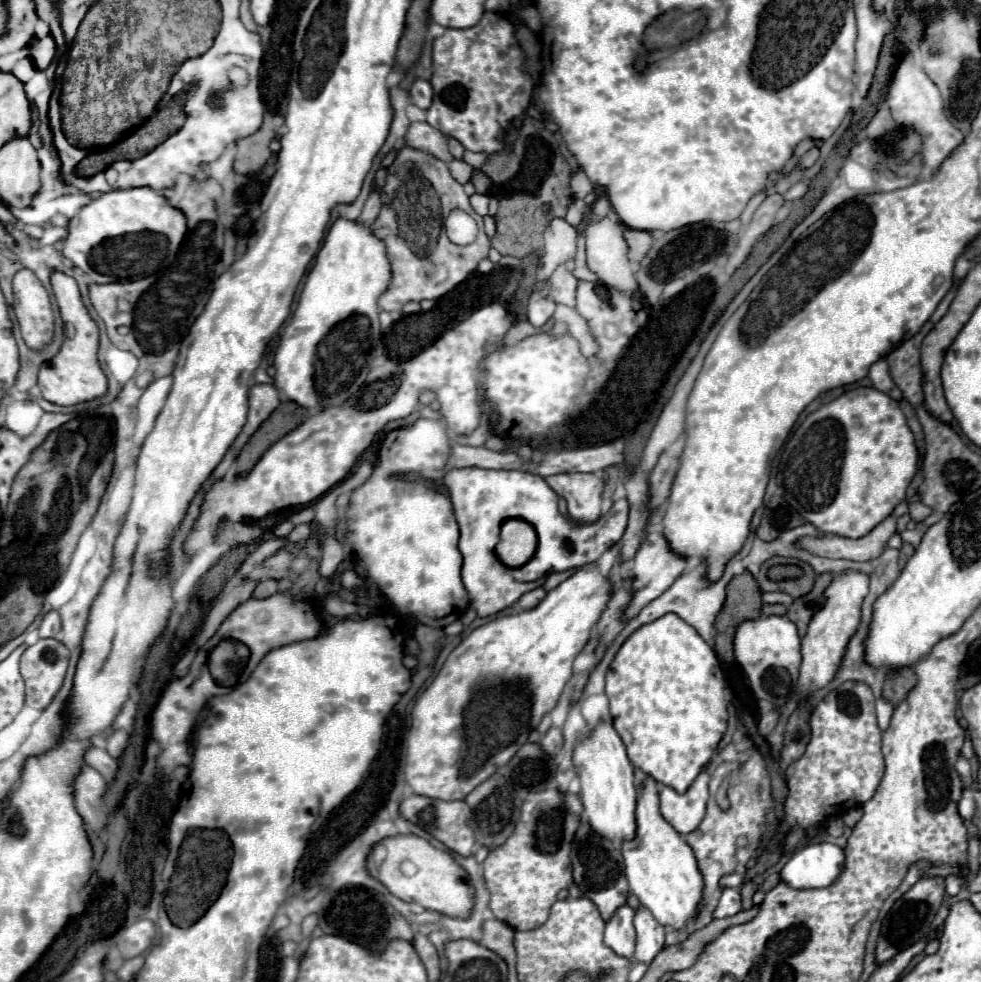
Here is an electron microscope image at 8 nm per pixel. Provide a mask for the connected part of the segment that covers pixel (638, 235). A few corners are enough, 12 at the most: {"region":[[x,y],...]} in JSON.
{"region":[[629,228],[631,260],[639,260],[651,248],[649,232]]}

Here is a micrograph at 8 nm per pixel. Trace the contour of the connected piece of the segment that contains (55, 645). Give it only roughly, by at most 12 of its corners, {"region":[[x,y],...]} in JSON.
{"region":[[41,638],[21,656],[27,706],[45,710],[59,692],[69,650]]}

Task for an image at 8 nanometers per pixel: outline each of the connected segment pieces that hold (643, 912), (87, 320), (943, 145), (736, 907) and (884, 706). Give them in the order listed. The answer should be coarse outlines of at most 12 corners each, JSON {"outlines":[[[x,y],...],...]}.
{"outlines":[[[645,906],[635,910],[633,956],[649,964],[665,948],[665,928]],[[51,276],[65,342],[39,370],[45,400],[107,394],[99,328],[77,282]],[[911,52],[895,66],[887,106],[923,136],[923,162],[963,142],[939,88]],[[739,890],[721,892],[713,918],[735,916],[741,910]],[[877,700],[877,722],[879,730],[889,728],[893,704]]]}

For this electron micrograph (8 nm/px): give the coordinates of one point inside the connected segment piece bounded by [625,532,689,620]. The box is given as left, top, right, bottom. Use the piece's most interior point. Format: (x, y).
(656, 567)

